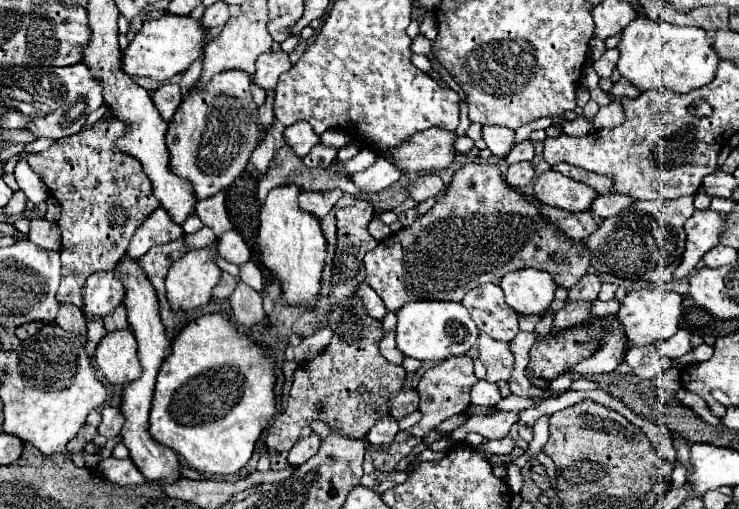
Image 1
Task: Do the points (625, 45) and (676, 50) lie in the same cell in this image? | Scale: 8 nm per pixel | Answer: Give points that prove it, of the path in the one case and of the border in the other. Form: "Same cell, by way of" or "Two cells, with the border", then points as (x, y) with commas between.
Same cell, by way of (650, 49), (676, 56)

